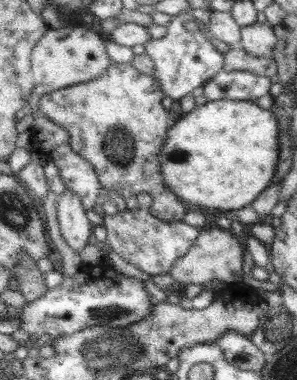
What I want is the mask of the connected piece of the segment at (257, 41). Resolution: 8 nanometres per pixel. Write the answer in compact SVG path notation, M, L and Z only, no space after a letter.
M254 22L249 26L241 26L240 47L250 55L270 58L277 39L268 22Z

